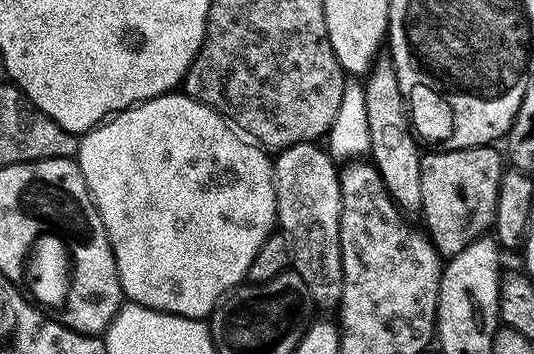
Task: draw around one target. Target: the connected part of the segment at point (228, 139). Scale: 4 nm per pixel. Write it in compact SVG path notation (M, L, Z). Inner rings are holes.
M185 92L161 94L158 98L150 98L146 102L130 106L81 135L76 161L86 181L86 187L90 190L90 197L94 199L94 207L100 212L100 220L104 220L104 232L108 232L108 240L112 244L112 256L116 260L116 272L120 276L122 293L131 303L153 310L163 310L165 314L179 314L185 318L202 320L214 313L215 306L231 290L246 282L248 264L252 264L252 259L256 257L256 252L260 252L260 244L266 237L275 233L278 220L274 163L271 155L265 153L269 154L261 145L251 144L241 133L236 132L235 127L217 110L188 97Z

